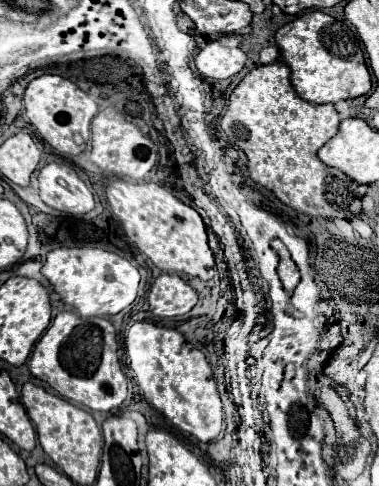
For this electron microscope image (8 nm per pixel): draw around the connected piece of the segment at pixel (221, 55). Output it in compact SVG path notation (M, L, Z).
M212 41L196 55L194 61L204 77L228 79L242 71L246 65L246 53L240 47L222 47L218 41Z

